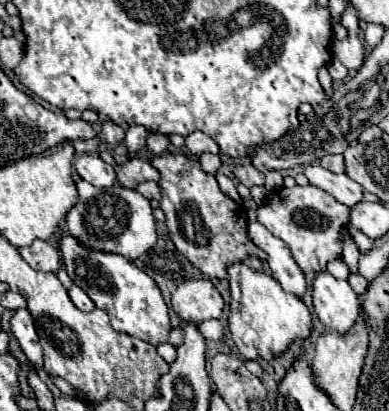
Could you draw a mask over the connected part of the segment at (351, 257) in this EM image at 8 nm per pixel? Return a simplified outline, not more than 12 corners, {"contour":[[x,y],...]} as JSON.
{"contour":[[345,233],[343,261],[351,273],[357,273],[359,249],[349,233]]}

